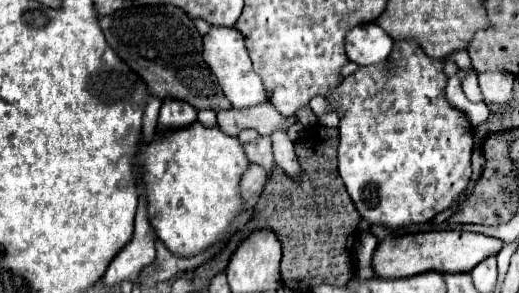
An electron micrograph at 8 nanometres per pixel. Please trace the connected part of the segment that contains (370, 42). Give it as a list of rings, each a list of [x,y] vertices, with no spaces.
[[[363,23],[365,27],[355,27],[353,31],[347,33],[345,37],[345,51],[347,57],[357,63],[357,65],[383,65],[387,63],[391,49],[393,49],[393,39],[381,31],[381,27],[367,27],[375,23]]]

